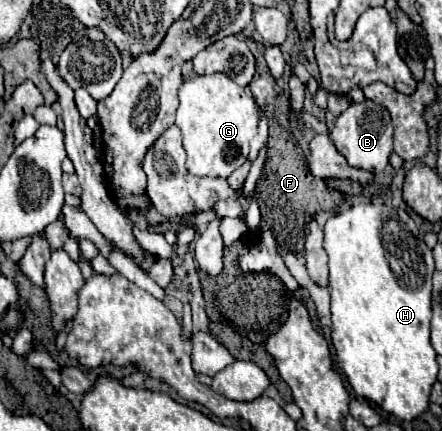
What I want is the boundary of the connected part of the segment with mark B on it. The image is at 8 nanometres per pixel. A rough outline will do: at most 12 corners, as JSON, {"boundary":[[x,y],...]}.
{"boundary":[[372,100],[350,104],[330,140],[350,166],[382,172],[392,120]]}

